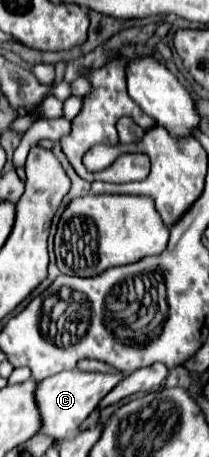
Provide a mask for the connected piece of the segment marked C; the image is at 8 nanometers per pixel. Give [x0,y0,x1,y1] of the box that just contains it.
[35,370,123,440]

